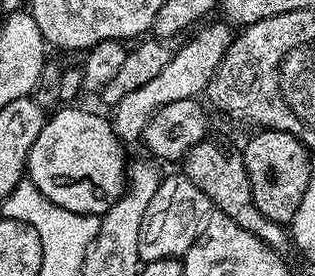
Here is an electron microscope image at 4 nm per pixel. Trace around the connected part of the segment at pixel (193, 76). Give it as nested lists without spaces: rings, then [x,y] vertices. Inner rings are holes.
[[[226,24],[221,25],[203,25],[190,36],[192,38],[187,37],[185,39],[187,42],[174,50],[172,60],[168,60],[168,65],[153,80],[148,80],[144,88],[136,88],[136,92],[128,92],[128,96],[124,96],[124,100],[120,100],[117,106],[113,107],[112,125],[116,136],[122,139],[123,143],[130,144],[134,141],[137,143],[146,127],[146,121],[160,108],[164,108],[164,104],[172,104],[176,100],[198,98],[201,90],[203,93],[209,87],[216,68],[220,60],[224,60],[232,41],[231,27]]]

